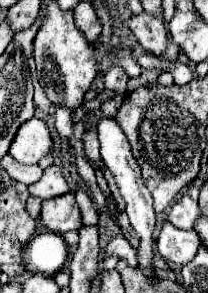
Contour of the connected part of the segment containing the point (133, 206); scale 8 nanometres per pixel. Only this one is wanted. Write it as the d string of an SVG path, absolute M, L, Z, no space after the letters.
M103 116L99 120L99 126L97 126L97 136L99 136L99 142L101 142L101 156L103 156L103 162L105 166L111 170L111 174L115 176L115 182L117 182L117 188L119 188L119 194L121 198L125 200L125 212L129 216L129 222L131 226L135 228L135 232L139 234L141 238L141 244L137 248L137 260L139 260L139 266L145 274L153 276L153 270L151 270L151 260L153 260L153 226L155 226L155 210L153 210L153 198L151 198L151 192L147 190L145 182L143 182L143 176L141 176L141 168L137 166L137 160L133 158L133 152L131 152L131 146L129 146L129 140L127 136L123 134L119 122L115 118L109 118L109 116Z

